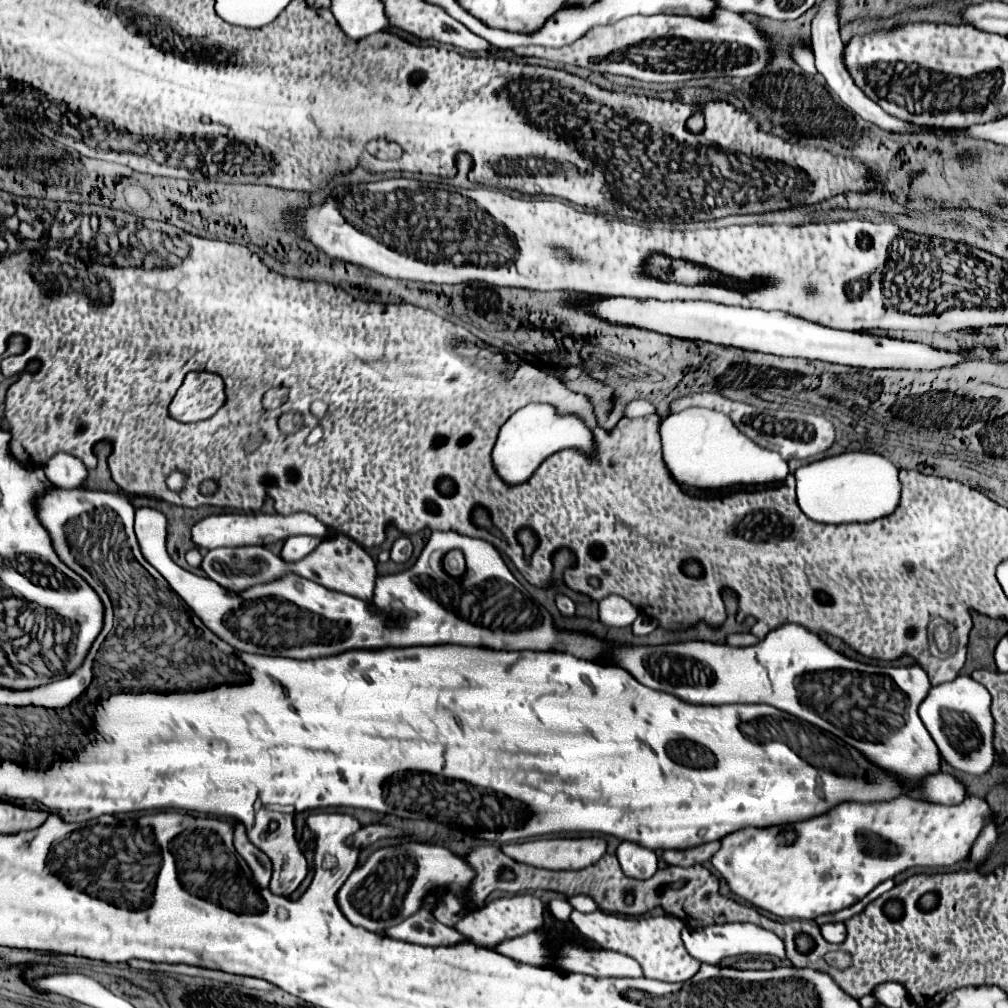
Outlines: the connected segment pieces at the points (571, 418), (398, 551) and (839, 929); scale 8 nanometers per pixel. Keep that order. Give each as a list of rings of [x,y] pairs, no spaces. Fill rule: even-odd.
[[[527,404],[525,408],[517,410],[501,428],[499,438],[491,452],[491,460],[497,476],[505,484],[517,486],[533,476],[543,458],[565,448],[573,448],[583,456],[595,458],[595,438],[591,428],[587,428],[585,420],[581,420],[577,414],[565,416],[549,404]]]
[[[399,536],[395,542],[393,542],[393,548],[391,548],[391,560],[393,562],[407,562],[409,556],[413,552],[413,544],[407,536]]]
[[[825,924],[821,926],[821,934],[827,942],[843,942],[845,940],[845,926],[843,924]]]

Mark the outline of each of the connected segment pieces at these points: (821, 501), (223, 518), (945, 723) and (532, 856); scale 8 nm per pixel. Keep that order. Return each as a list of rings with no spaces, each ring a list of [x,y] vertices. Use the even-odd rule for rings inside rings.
[[[847,452],[811,462],[795,472],[795,480],[797,500],[803,512],[811,520],[825,524],[873,522],[891,516],[901,500],[899,468],[895,468],[885,456],[871,452]]]
[[[231,512],[222,514],[213,514],[203,518],[201,522],[197,522],[191,530],[193,534],[193,542],[197,546],[203,546],[207,550],[213,548],[221,548],[221,546],[247,546],[247,544],[271,544],[295,534],[309,534],[309,536],[317,536],[317,538],[327,538],[331,534],[331,528],[321,524],[315,516],[299,512],[299,514],[291,514],[291,516],[279,516],[278,513],[266,514],[262,512]]]
[[[957,676],[953,682],[933,686],[919,706],[919,716],[933,736],[943,758],[969,774],[983,774],[993,764],[993,718],[991,694],[971,676]]]
[[[599,836],[567,837],[538,837],[522,843],[507,844],[502,846],[505,855],[532,866],[541,866],[547,870],[581,870],[595,864],[605,854],[607,842]]]

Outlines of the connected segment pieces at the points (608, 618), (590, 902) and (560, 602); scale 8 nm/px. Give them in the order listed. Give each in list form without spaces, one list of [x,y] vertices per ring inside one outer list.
[[[607,596],[599,602],[599,620],[607,626],[629,626],[639,616],[639,610],[621,596]]]
[[[573,896],[573,898],[569,898],[569,904],[571,904],[575,910],[583,913],[591,913],[599,910],[598,905],[591,896]]]
[[[557,594],[555,602],[560,612],[567,614],[567,616],[574,616],[576,612],[576,605],[569,596],[565,596],[565,594]]]

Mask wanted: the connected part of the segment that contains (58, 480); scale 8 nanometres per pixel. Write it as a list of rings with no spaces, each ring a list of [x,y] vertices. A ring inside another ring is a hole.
[[[55,454],[45,464],[45,476],[61,488],[77,488],[87,478],[87,468],[71,454]]]

